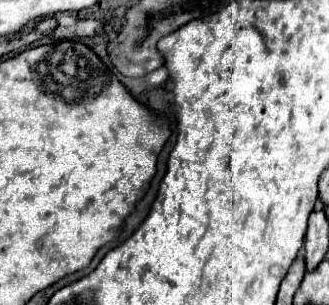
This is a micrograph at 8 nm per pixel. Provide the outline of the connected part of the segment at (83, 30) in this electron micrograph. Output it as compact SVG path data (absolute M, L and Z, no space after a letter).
M89 17L75 25L75 33L77 33L77 37L93 37L93 35L97 35L97 29L101 29L101 27L103 27L101 21Z

